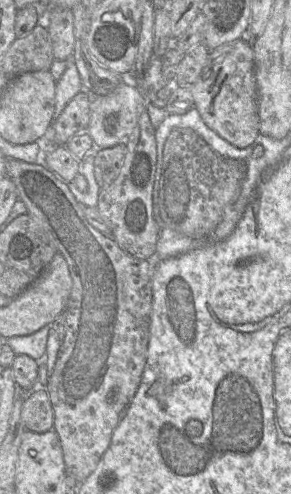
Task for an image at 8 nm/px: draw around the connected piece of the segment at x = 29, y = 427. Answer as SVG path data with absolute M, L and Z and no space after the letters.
M38 390L24 399L21 420L27 431L44 433L53 429L54 413L46 390Z

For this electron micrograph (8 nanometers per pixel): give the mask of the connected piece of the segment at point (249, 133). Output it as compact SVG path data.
M242 38L214 50L210 50L206 65L200 76L196 82L190 86L194 99L194 107L200 113L204 123L221 138L240 149L250 146L260 134L252 40L254 39Z

